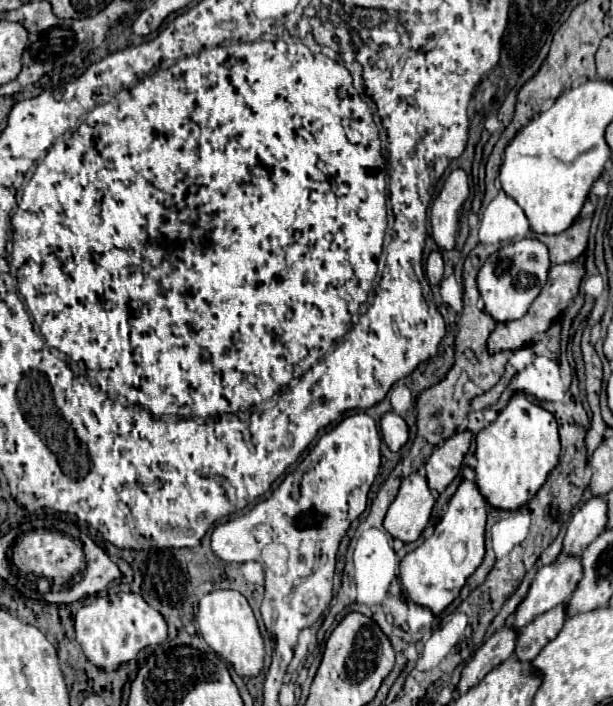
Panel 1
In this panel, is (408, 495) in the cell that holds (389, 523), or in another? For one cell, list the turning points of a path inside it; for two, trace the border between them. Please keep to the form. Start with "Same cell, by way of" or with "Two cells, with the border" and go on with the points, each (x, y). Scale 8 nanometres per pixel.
Same cell, by way of (400, 509)

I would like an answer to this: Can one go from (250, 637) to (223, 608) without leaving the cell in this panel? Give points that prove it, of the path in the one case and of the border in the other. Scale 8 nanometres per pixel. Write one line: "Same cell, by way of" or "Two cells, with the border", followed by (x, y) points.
Same cell, by way of (250, 635)

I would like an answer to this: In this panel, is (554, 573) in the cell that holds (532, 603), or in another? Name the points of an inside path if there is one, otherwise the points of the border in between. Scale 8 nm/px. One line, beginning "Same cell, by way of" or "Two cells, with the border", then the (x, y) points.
Same cell, by way of (541, 583)

